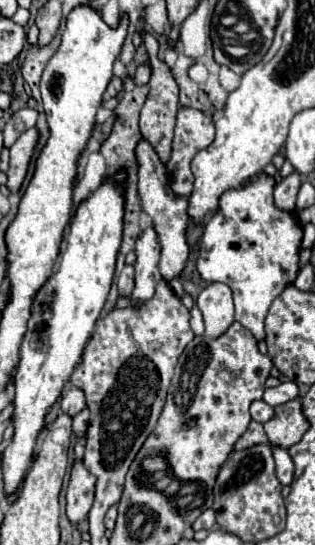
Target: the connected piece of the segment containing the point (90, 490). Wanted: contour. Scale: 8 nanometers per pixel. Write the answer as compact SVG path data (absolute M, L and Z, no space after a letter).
M81 460L73 464L71 480L67 486L67 518L71 524L79 524L87 518L95 496L95 476L83 466Z

